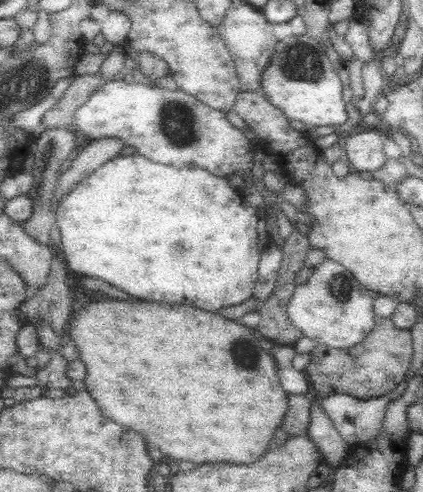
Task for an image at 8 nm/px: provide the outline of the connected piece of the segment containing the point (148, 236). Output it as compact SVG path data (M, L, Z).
M142 154L118 155L109 159L93 171L86 179L79 181L62 199L56 207L57 226L61 233L61 251L67 267L72 274L78 277L97 277L114 285L137 299L152 299L157 303L168 305L192 305L203 311L217 313L220 309L236 306L253 297L254 283L258 279L257 269L261 259L261 253L266 249L270 238L266 232L266 220L261 218L257 208L248 204L242 192L232 188L227 178L210 174L208 170L196 166L170 167L160 165L144 159Z

